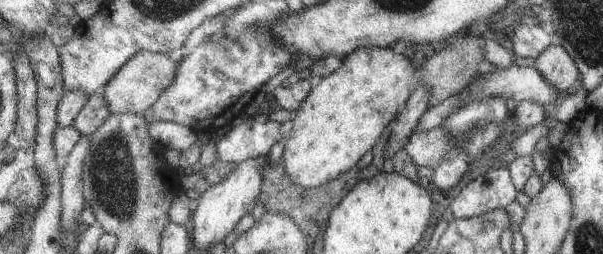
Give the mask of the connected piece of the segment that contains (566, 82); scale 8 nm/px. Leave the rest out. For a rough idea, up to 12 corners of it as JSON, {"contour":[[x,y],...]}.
{"contour":[[550,45],[535,69],[556,91],[578,80],[576,63],[563,46]]}

